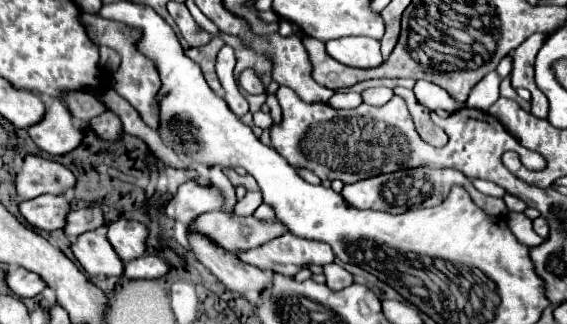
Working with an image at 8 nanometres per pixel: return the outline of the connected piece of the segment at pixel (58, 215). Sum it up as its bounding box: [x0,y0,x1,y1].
[18,195,66,231]

